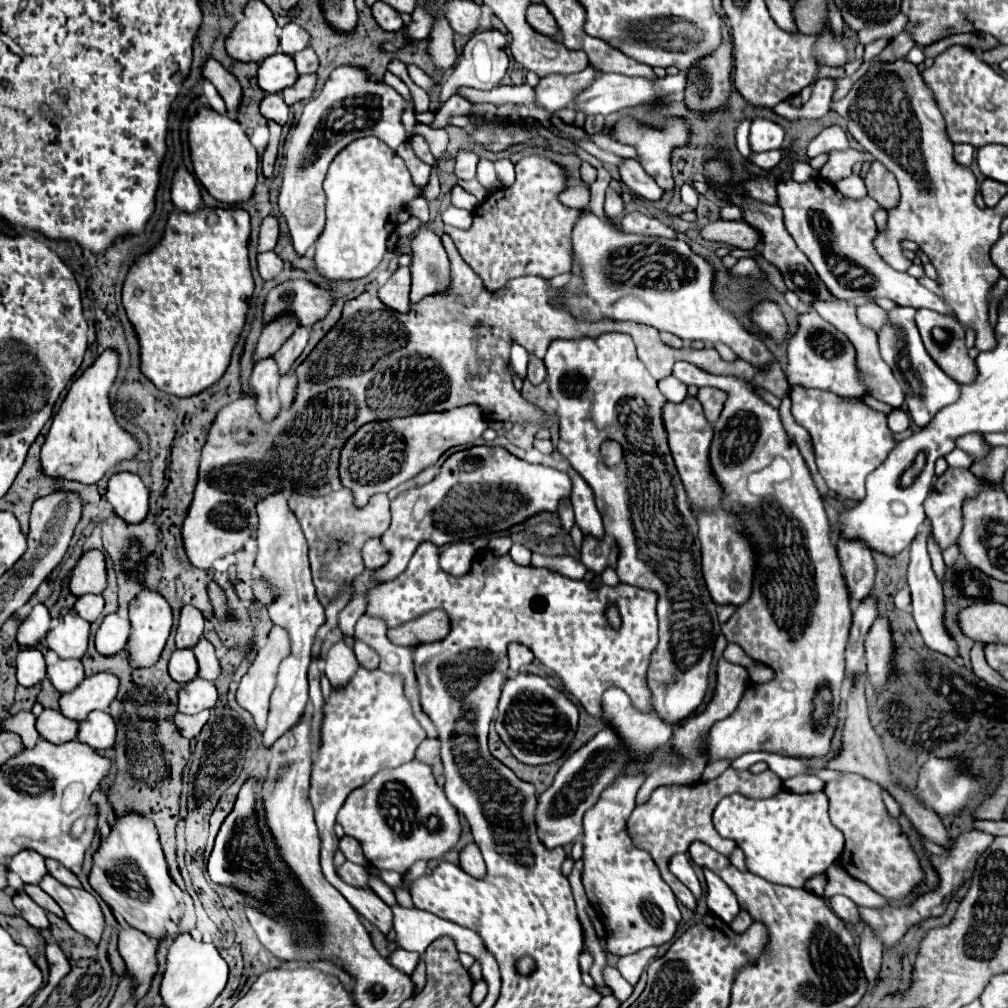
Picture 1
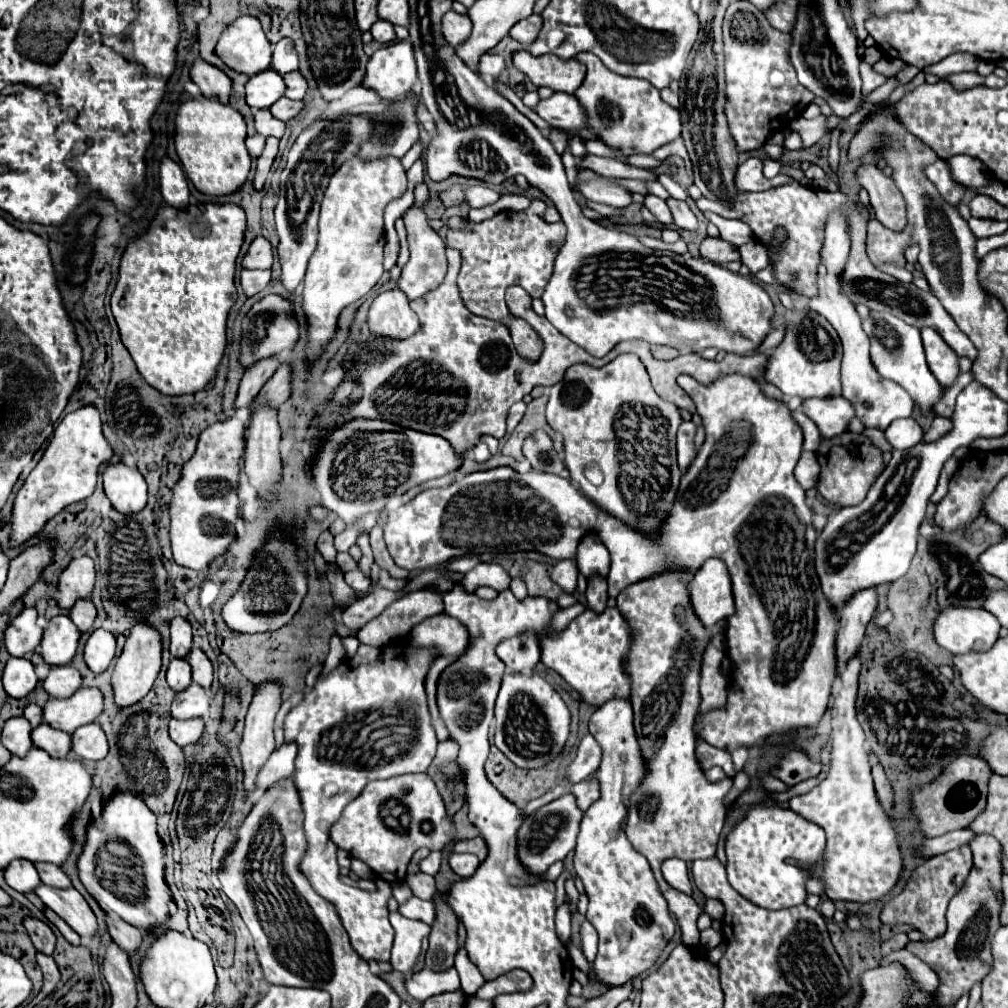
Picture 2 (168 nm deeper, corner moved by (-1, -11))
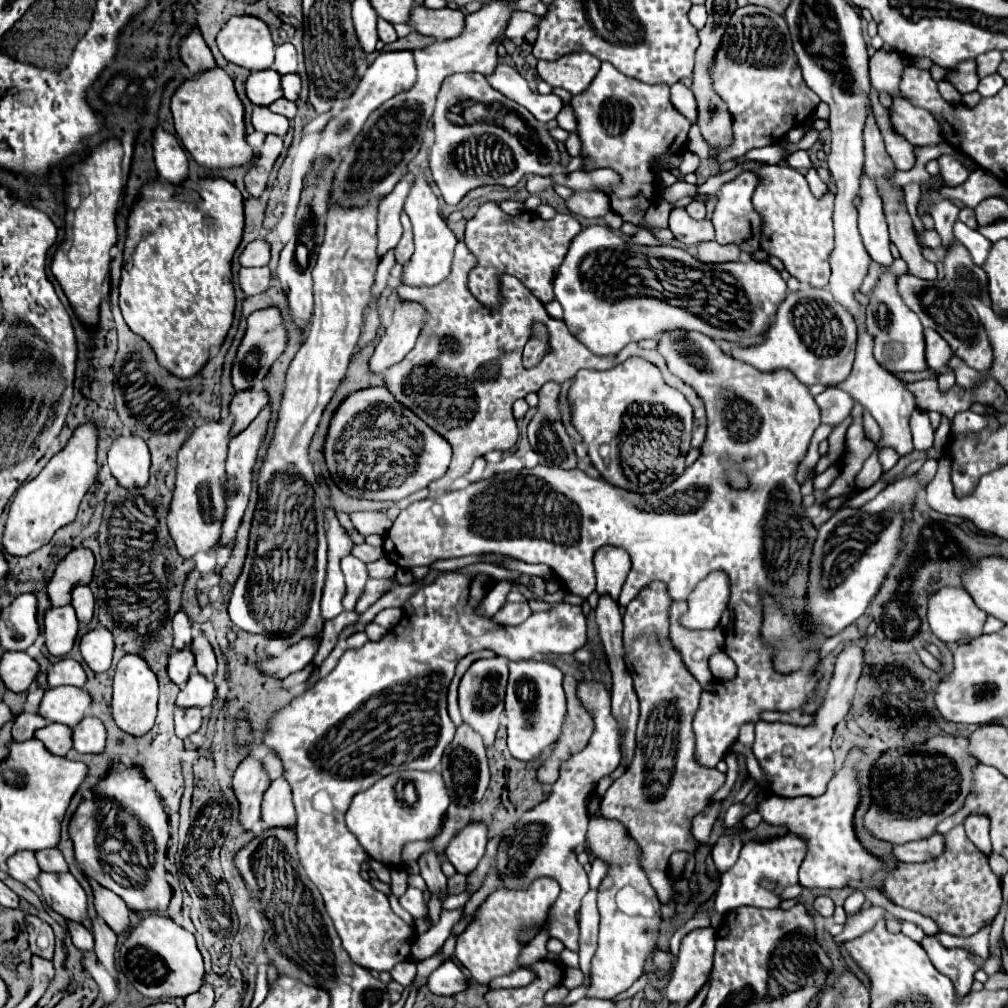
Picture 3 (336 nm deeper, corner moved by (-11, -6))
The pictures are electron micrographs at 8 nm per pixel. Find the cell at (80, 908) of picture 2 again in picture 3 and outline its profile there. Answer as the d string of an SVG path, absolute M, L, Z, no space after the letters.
M41 872L37 882L43 890L43 900L47 906L51 906L55 912L69 920L83 922L83 918L87 916L87 894L73 878L73 874Z

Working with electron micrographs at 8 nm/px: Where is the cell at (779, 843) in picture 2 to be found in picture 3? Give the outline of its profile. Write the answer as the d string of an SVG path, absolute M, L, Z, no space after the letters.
M793 832L771 838L771 840L747 840L737 864L721 874L721 886L717 888L715 908L725 914L739 906L757 906L757 908L779 908L783 898L775 890L761 888L761 880L771 880L775 888L789 888L799 882L797 872L807 854L807 840L797 838Z

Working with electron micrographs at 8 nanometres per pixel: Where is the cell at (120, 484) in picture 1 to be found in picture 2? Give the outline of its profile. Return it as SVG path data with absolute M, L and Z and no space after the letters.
M109 463L103 471L103 487L119 513L137 513L147 505L147 483L135 467Z

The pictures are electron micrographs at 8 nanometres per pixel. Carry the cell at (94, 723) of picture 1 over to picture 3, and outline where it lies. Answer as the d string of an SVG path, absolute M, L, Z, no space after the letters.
M87 716L73 730L73 748L81 754L101 754L107 744L107 730L99 718Z

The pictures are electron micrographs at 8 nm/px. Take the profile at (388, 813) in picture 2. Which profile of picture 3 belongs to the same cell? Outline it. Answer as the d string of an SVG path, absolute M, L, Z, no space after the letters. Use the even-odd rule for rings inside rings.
M393 772L379 782L375 782L371 788L367 788L361 794L355 794L347 814L345 822L349 832L359 840L359 844L365 848L365 852L379 860L381 864L389 868L405 868L403 862L403 846L413 840L429 840L435 838L443 828L443 818L449 806L449 794L445 790L443 778L439 772ZM413 782L417 790L417 802L407 804L401 796L397 786Z

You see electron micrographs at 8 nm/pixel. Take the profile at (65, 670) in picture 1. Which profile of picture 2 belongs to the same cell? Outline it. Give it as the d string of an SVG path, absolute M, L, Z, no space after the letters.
M71 665L53 667L45 677L43 687L51 697L69 697L81 687L81 675Z

